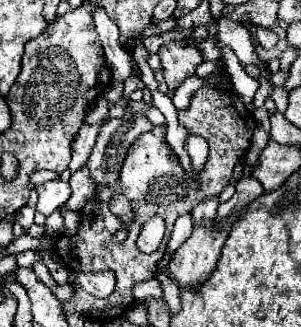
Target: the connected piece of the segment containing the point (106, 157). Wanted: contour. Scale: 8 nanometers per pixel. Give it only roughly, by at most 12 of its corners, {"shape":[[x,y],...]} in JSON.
{"shape":[[125,110],[101,126],[89,156],[95,184],[119,178],[133,140],[153,130],[145,114]]}

